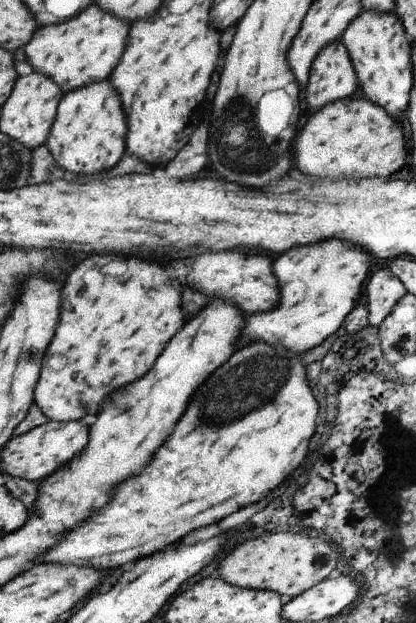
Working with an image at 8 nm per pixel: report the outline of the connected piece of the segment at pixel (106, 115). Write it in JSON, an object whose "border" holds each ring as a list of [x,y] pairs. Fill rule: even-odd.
{"border":[[[102,79],[82,89],[74,89],[62,97],[56,111],[56,121],[44,145],[62,169],[92,177],[118,163],[120,155],[124,153],[126,125],[128,123],[120,95],[112,89],[110,79]]]}

